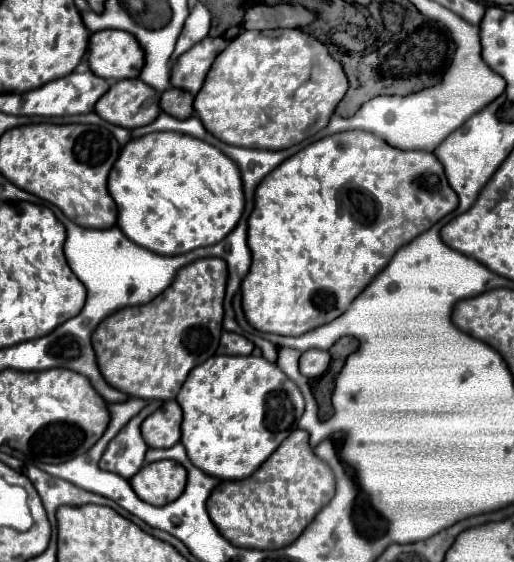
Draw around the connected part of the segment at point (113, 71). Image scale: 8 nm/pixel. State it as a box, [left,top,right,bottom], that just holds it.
[89,29,145,79]

